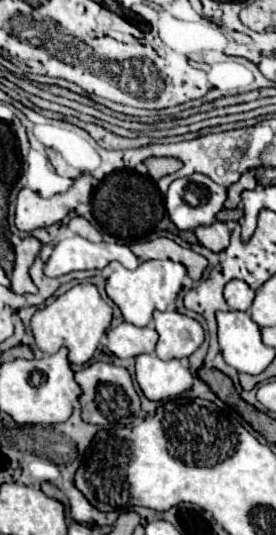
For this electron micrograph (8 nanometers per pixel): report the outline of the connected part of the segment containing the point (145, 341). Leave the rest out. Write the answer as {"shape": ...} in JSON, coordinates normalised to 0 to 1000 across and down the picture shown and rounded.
{"shape":[[[554,593],[547,604],[525,611],[489,611],[475,604],[438,604],[395,619],[388,652],[424,664],[431,671],[496,667],[518,660],[554,660],[569,645],[569,619],[562,619]]]}

